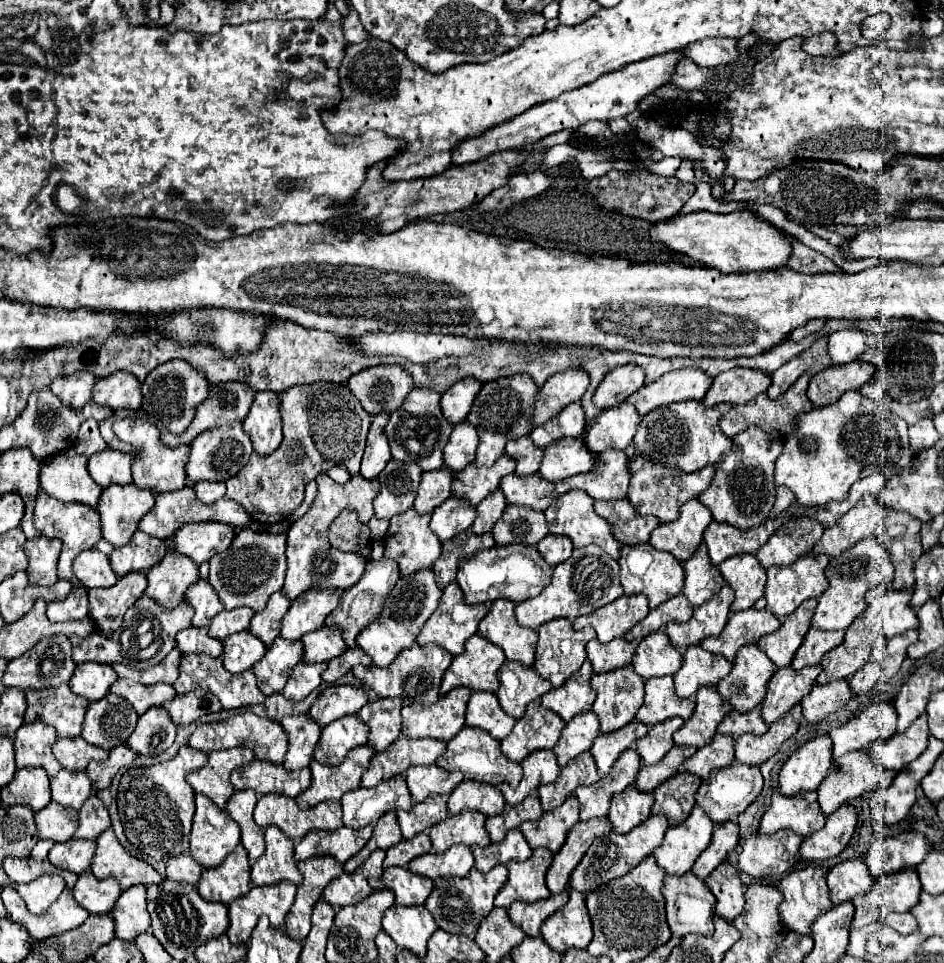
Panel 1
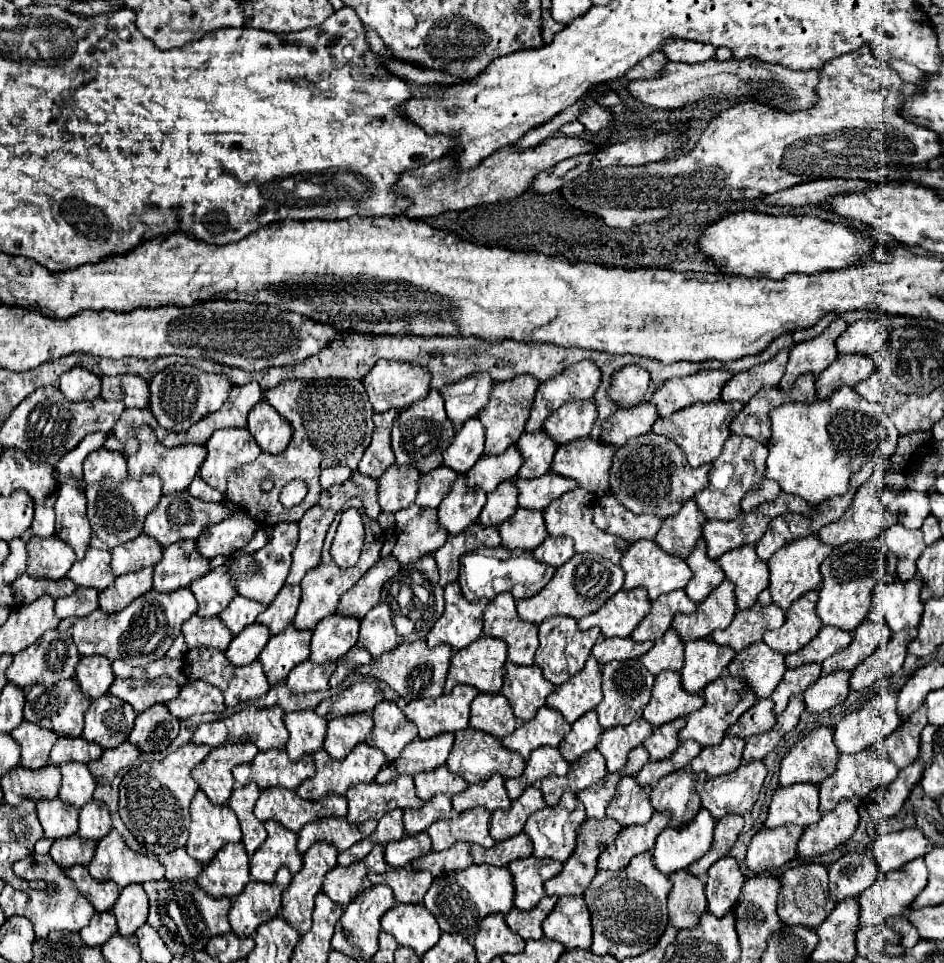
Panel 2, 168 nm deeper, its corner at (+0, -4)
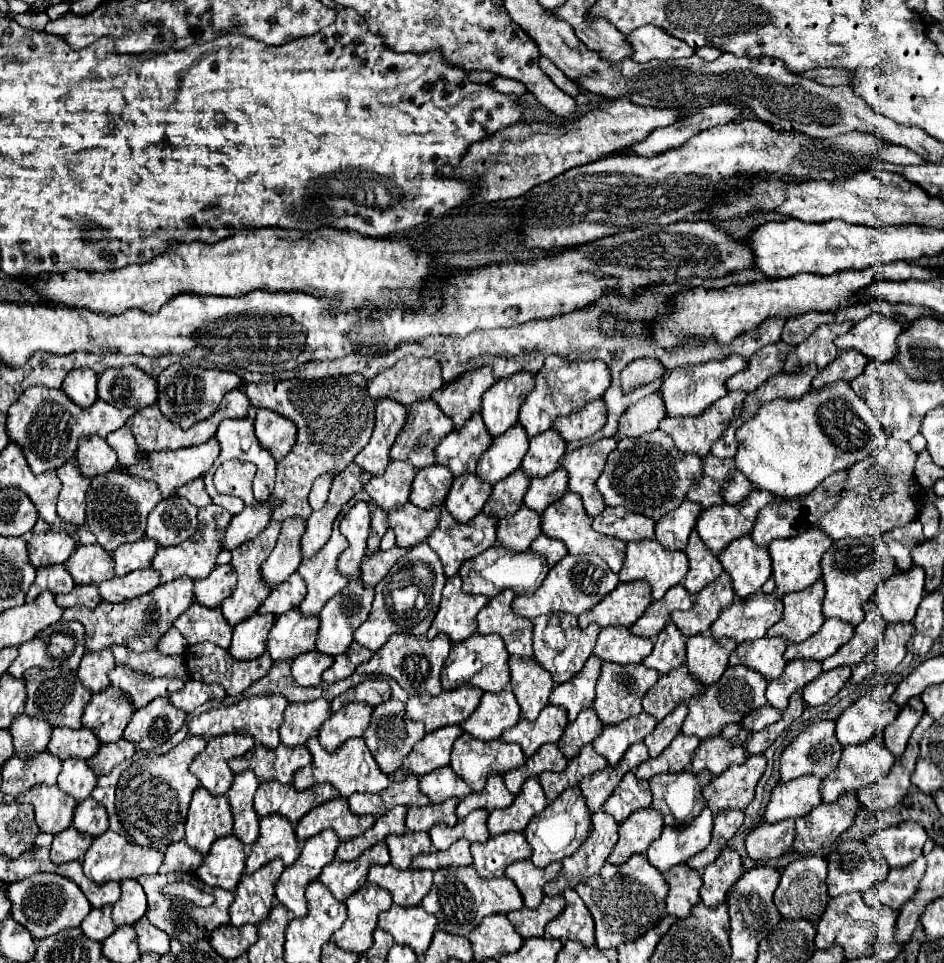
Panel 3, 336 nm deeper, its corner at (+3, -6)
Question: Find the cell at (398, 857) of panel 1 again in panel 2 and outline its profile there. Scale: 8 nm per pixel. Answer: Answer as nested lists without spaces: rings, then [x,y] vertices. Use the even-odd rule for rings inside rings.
[[[426,833],[408,835],[400,841],[386,843],[386,861],[390,867],[406,867],[414,859],[432,851],[432,841]]]

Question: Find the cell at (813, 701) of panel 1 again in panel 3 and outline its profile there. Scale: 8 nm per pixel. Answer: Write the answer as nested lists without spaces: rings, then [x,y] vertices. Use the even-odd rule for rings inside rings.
[[[839,667],[839,669],[827,671],[827,673],[821,673],[817,677],[817,681],[811,681],[803,689],[803,701],[809,707],[817,707],[817,705],[827,703],[829,699],[833,699],[839,693],[839,689],[847,683],[849,677],[851,677],[849,667]]]

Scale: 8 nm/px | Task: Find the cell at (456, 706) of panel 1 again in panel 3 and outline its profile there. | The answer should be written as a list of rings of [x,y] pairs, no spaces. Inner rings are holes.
[[[459,687],[455,691],[443,691],[437,697],[417,695],[407,701],[407,717],[421,721],[425,731],[437,731],[445,725],[461,725],[479,705],[483,691],[477,687]]]

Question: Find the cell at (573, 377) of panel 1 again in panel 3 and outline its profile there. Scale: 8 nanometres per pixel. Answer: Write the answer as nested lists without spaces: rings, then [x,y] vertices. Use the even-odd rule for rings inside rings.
[[[551,355],[545,361],[539,375],[535,377],[535,389],[525,399],[519,411],[519,423],[525,427],[529,437],[543,433],[551,429],[551,423],[557,417],[579,411],[585,403],[601,399],[609,383],[611,383],[611,375],[603,361],[567,361],[563,357]]]

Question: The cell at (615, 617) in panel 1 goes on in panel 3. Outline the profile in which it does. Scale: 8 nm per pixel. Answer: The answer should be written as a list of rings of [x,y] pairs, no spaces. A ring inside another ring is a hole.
[[[633,581],[633,583],[619,583],[597,607],[593,607],[591,611],[583,613],[579,617],[579,627],[587,627],[591,623],[597,623],[599,627],[631,627],[649,607],[651,603],[651,587],[645,581]]]

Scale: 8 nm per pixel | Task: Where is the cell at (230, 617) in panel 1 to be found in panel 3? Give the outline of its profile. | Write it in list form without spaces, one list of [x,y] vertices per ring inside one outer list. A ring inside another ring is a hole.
[[[271,521],[271,523],[267,525],[267,529],[261,531],[255,539],[247,541],[247,543],[243,543],[241,547],[237,547],[235,551],[231,551],[231,553],[233,553],[231,565],[233,565],[233,569],[235,569],[237,575],[239,575],[239,583],[237,583],[237,589],[233,591],[233,595],[227,597],[227,599],[221,603],[223,615],[225,615],[225,619],[227,619],[227,623],[229,623],[231,627],[235,627],[237,623],[249,619],[249,615],[253,615],[253,613],[261,607],[261,603],[267,599],[267,595],[269,595],[269,589],[267,589],[267,587],[263,585],[263,581],[261,581],[261,563],[263,563],[263,561],[271,555],[271,551],[275,549],[275,543],[277,543],[277,537],[279,537],[279,529],[281,529],[281,523]]]

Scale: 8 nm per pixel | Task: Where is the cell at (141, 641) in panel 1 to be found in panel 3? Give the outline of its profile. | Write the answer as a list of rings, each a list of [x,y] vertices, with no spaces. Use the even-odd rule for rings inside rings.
[[[183,577],[171,583],[157,585],[151,593],[139,595],[123,603],[99,603],[95,609],[71,607],[63,613],[61,621],[79,621],[85,627],[85,651],[101,651],[111,645],[125,645],[131,651],[153,651],[157,643],[173,627],[175,617],[187,611],[193,603],[193,581]]]

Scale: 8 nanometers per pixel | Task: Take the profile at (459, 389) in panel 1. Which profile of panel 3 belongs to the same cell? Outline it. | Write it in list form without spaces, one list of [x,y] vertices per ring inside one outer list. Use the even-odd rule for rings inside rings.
[[[485,365],[443,385],[431,395],[431,399],[441,407],[445,415],[451,417],[455,429],[459,429],[473,413],[481,411],[481,397],[493,383],[495,379],[491,367]]]

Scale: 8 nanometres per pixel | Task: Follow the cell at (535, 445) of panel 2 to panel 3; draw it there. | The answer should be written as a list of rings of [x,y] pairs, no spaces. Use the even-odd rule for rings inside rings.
[[[545,431],[543,435],[535,435],[531,439],[531,447],[521,463],[521,469],[529,477],[547,477],[559,467],[559,459],[565,451],[567,443],[557,431]]]

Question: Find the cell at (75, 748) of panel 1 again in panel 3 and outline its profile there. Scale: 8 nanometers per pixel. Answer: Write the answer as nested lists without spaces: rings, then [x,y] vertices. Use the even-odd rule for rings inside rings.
[[[57,727],[53,729],[51,741],[49,741],[49,753],[55,755],[57,759],[65,761],[71,757],[79,759],[89,759],[99,751],[99,739],[95,737],[93,731],[81,727],[77,731],[67,729],[67,727]]]

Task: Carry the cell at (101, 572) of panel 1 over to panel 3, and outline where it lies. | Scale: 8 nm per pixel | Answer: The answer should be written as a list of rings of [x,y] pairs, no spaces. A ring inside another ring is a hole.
[[[97,543],[79,545],[75,549],[75,553],[67,559],[65,569],[71,573],[71,577],[77,585],[83,585],[83,583],[99,585],[99,583],[115,577],[111,553],[107,553]]]

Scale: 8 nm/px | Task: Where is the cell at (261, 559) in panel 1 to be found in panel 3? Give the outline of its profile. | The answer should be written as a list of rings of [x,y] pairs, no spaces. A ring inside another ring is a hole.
[[[299,517],[285,519],[281,525],[281,535],[277,539],[277,547],[269,555],[269,559],[261,567],[261,577],[269,589],[275,589],[283,583],[291,573],[297,571],[301,563],[301,547],[299,539],[305,531],[305,521]]]

